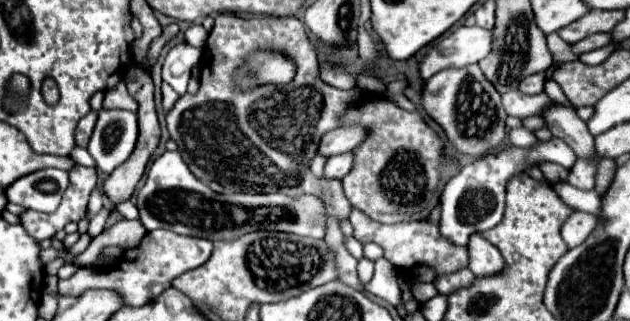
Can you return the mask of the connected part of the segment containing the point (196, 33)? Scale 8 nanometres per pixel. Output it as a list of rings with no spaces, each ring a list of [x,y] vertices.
[[[192,26],[192,28],[188,28],[188,32],[186,32],[186,42],[190,44],[190,46],[198,46],[198,48],[202,48],[204,46],[204,28],[202,26]]]

